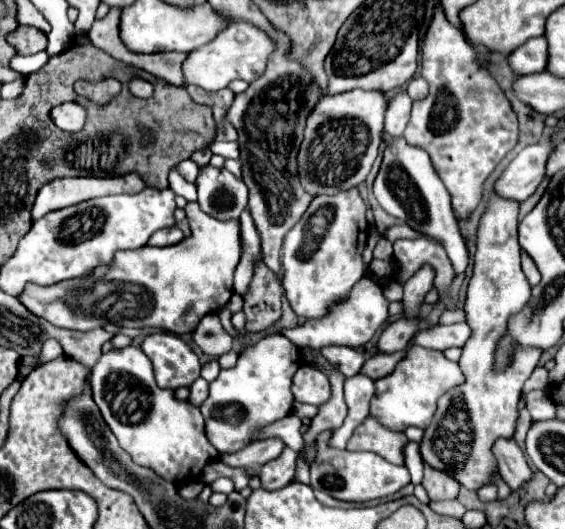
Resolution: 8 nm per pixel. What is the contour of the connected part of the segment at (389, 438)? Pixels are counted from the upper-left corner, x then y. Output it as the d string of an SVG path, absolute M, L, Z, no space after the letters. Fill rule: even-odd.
M367 416L365 422L355 430L347 442L347 450L367 450L375 452L395 466L403 466L403 444L407 442L403 432L393 432L383 428L375 418Z

